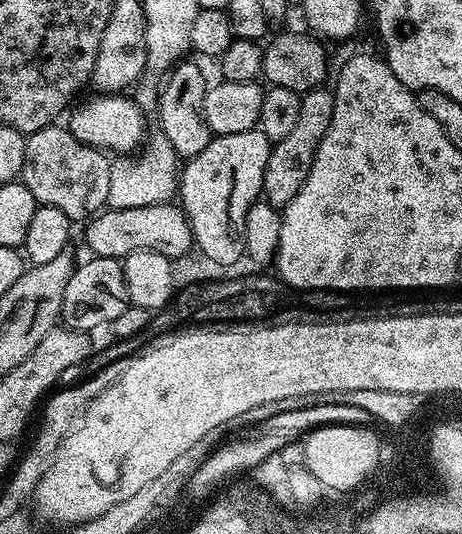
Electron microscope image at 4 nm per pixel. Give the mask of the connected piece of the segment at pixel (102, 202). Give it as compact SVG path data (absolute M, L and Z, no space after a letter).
M59 126L42 127L27 136L21 182L29 189L29 193L33 193L36 204L61 209L61 213L65 213L65 217L73 221L87 221L108 206L109 173L113 163L100 148L82 143L66 126Z

